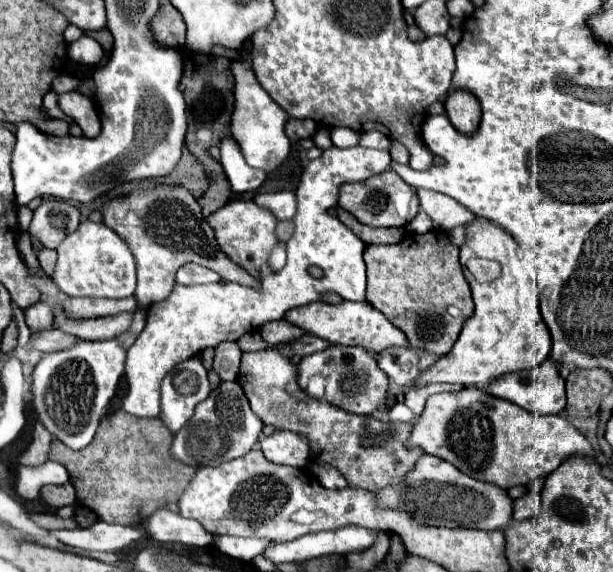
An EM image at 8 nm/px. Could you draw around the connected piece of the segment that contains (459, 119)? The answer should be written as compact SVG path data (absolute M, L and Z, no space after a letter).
M454 91L448 95L446 103L446 115L452 121L452 125L456 127L456 131L460 131L462 135L472 135L478 129L480 123L480 105L478 101L468 95L466 91Z

